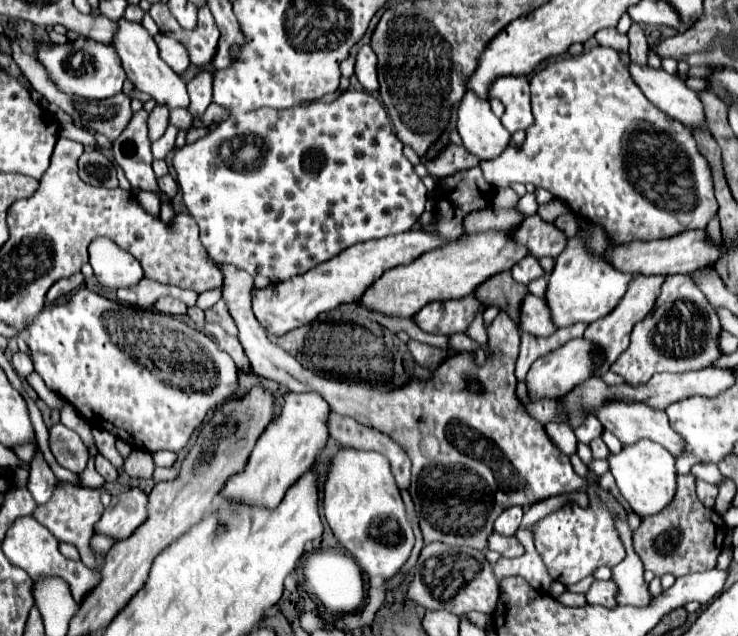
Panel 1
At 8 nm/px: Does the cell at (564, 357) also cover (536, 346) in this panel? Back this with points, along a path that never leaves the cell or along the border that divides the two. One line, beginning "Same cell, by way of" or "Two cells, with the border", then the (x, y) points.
Two cells, with the border (525, 382), (526, 373), (530, 370), (536, 359), (554, 352), (572, 339), (583, 337)

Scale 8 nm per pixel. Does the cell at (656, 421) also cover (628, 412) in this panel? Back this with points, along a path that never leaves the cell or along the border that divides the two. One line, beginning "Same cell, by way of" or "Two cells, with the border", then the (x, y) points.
Same cell, by way of (642, 417)

